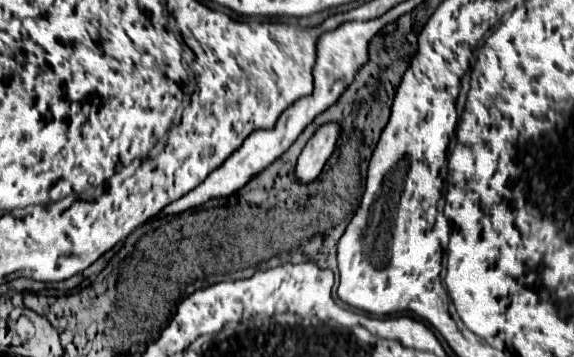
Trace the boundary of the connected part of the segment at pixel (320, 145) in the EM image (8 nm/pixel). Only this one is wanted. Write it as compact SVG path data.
M327 122L315 130L315 134L301 150L301 156L297 158L295 174L301 182L311 182L321 174L325 162L335 150L339 132L341 132L341 126L337 122Z

